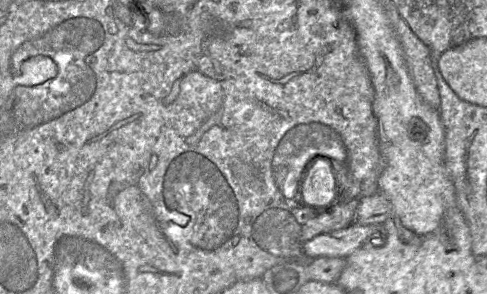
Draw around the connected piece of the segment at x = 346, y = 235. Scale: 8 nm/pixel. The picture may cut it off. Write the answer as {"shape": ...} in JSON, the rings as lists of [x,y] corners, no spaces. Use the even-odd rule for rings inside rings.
{"shape":[[[382,224],[357,225],[331,233],[318,235],[304,244],[307,259],[318,257],[346,258],[366,243],[376,245],[377,240],[384,240]]]}

